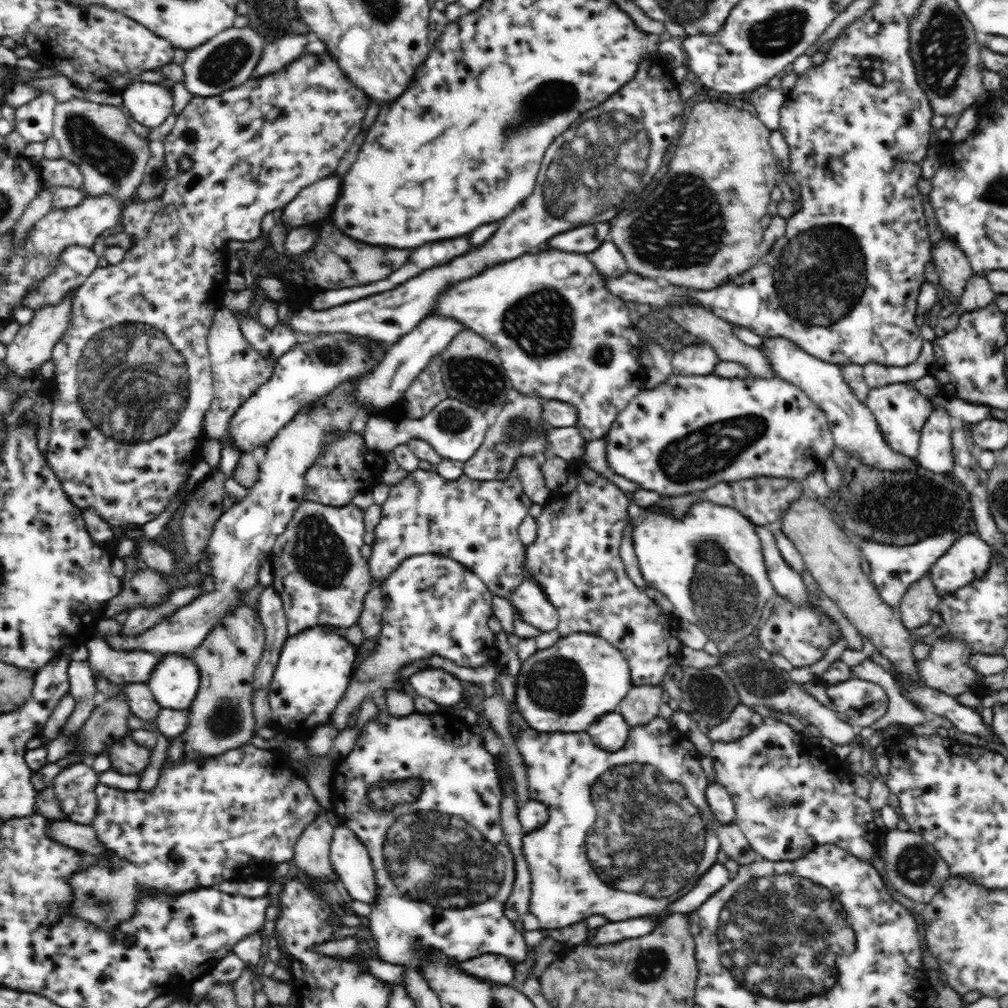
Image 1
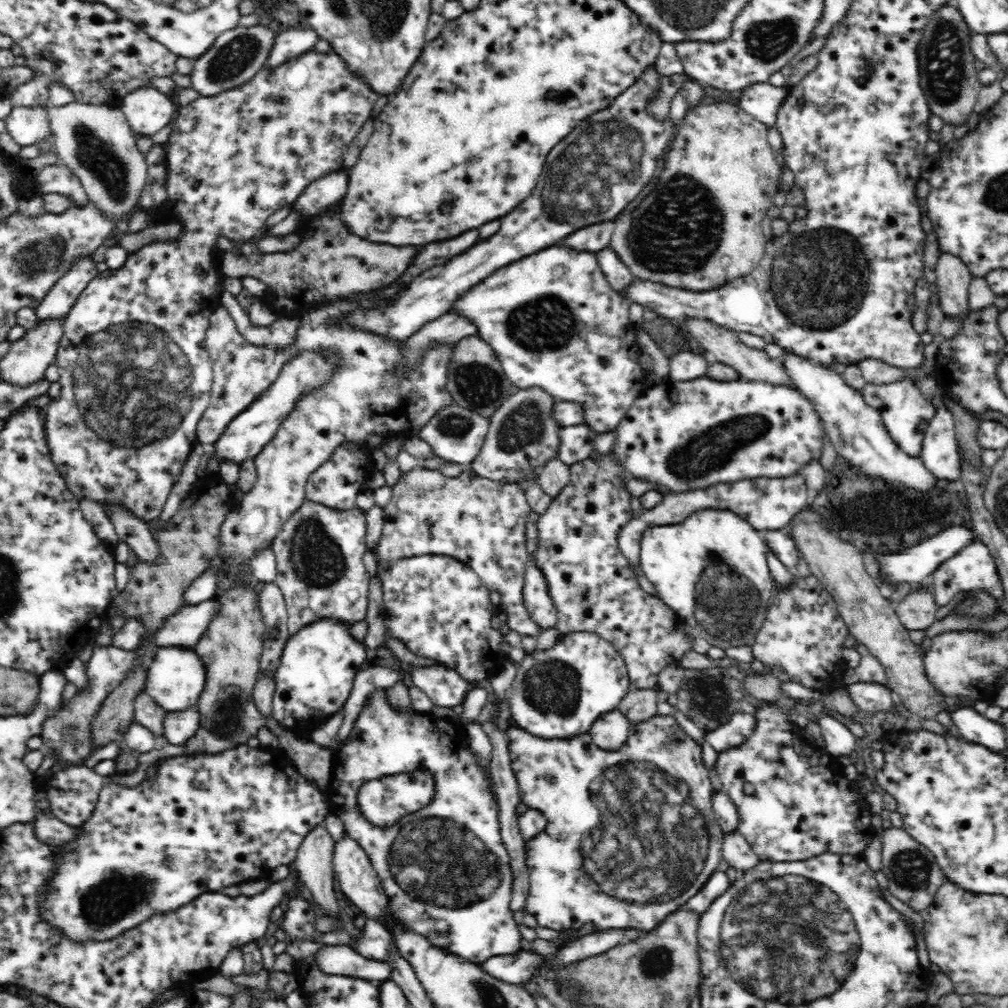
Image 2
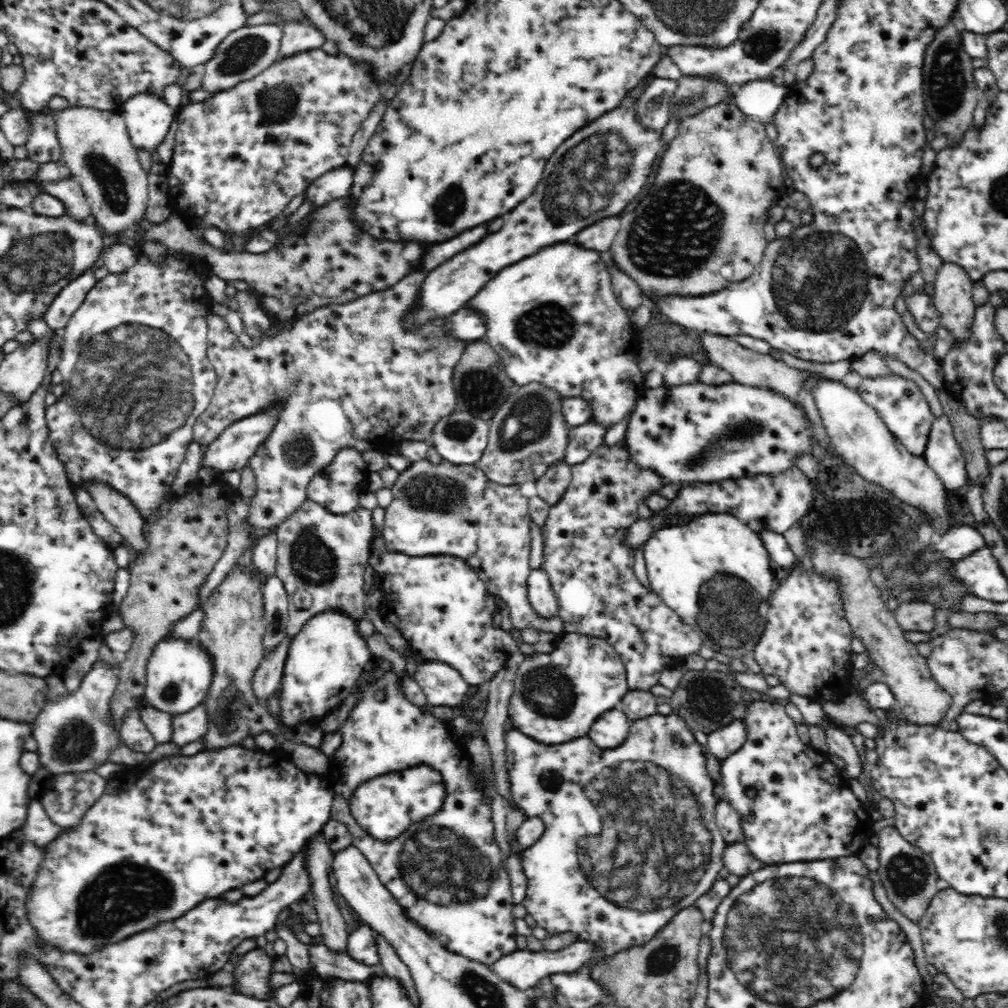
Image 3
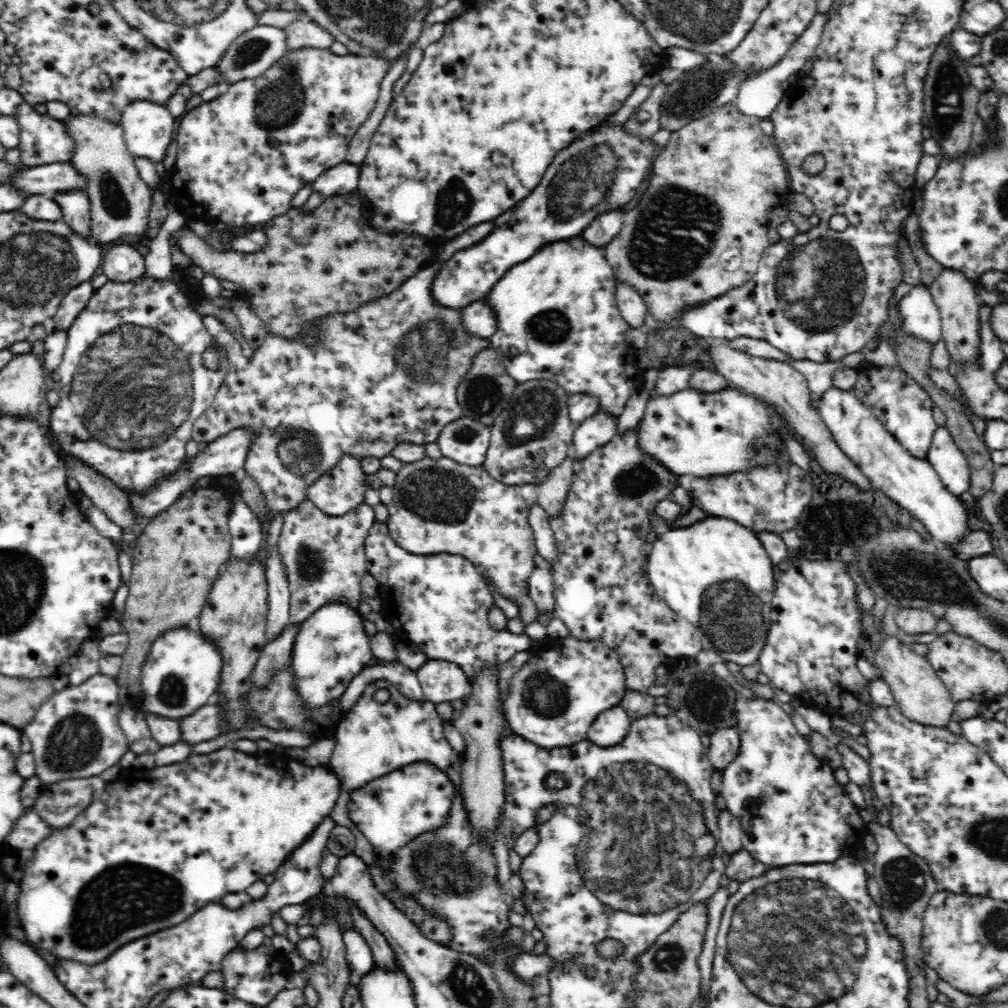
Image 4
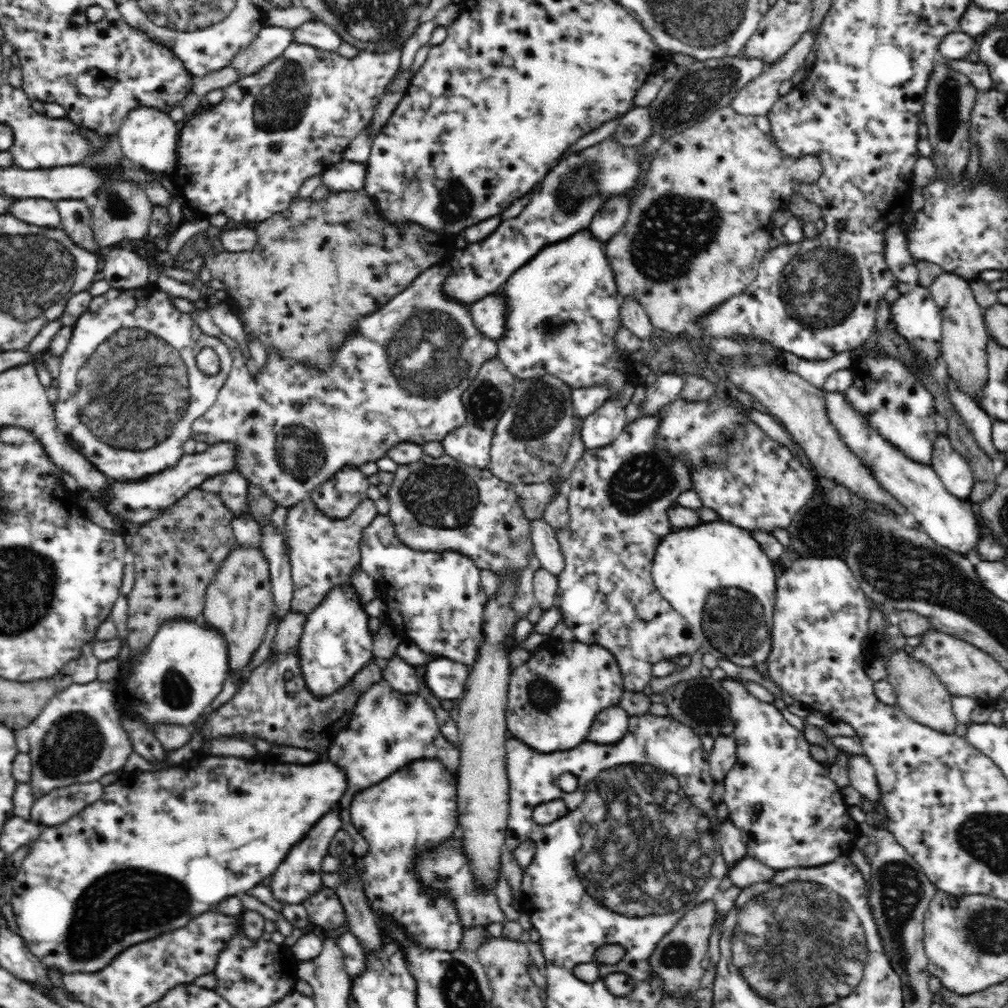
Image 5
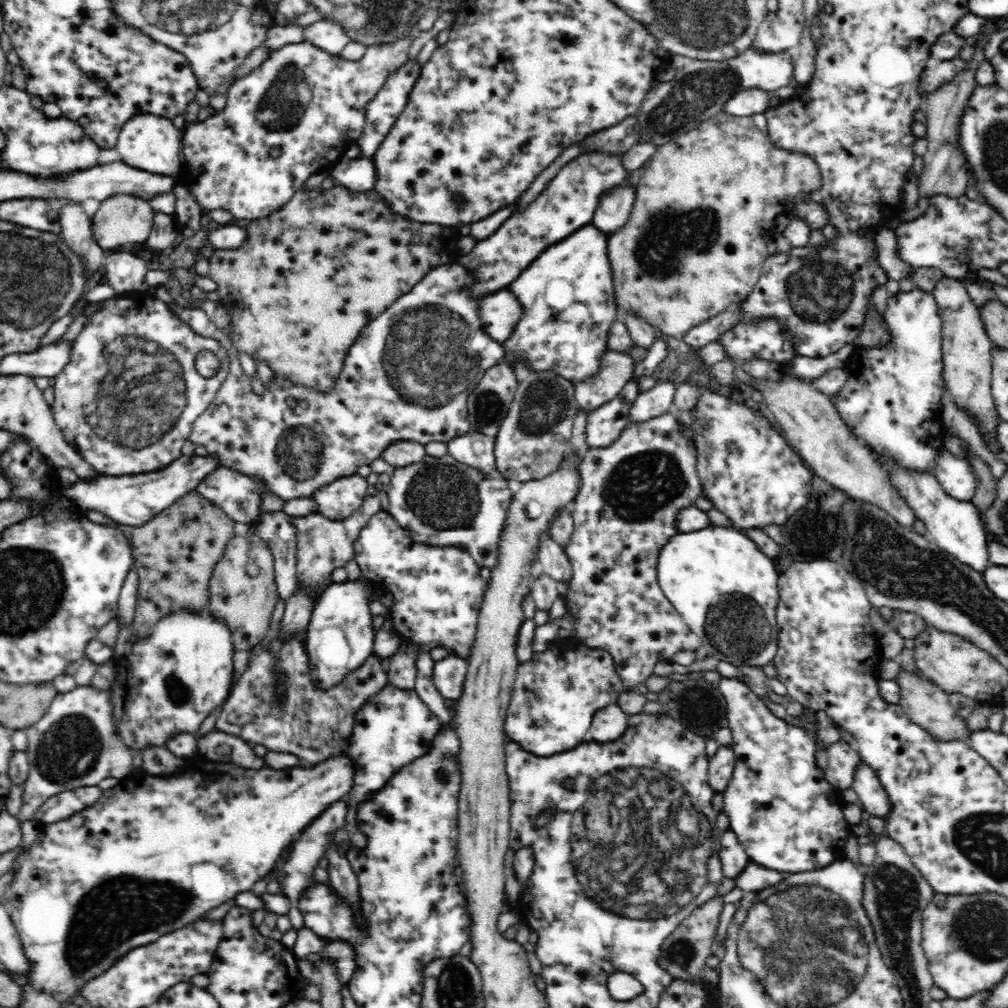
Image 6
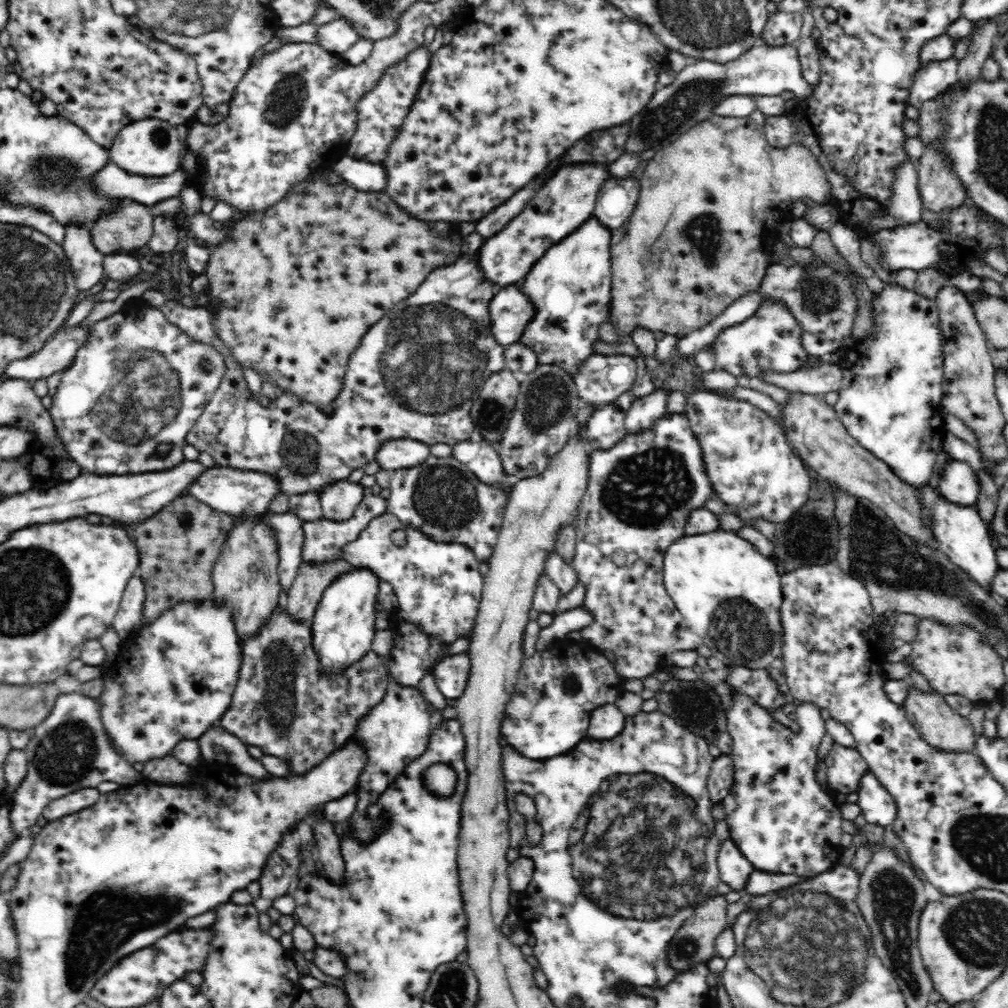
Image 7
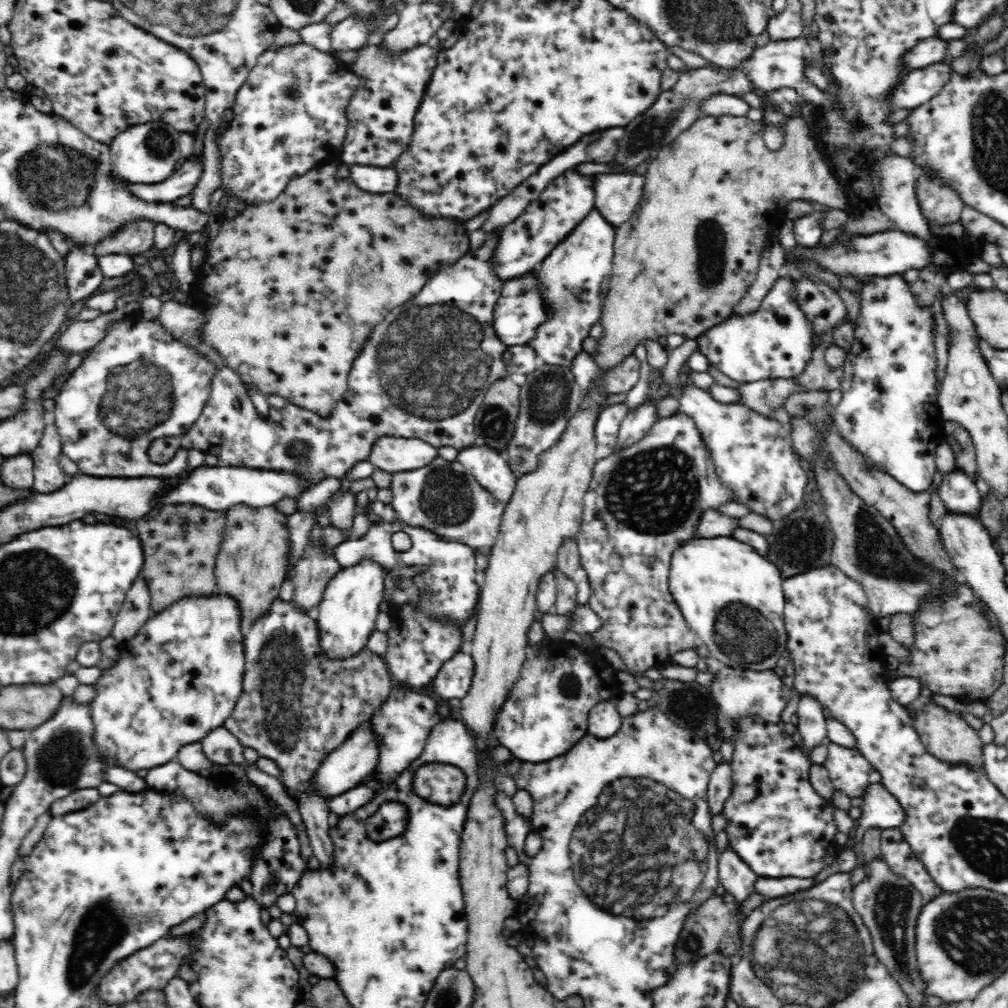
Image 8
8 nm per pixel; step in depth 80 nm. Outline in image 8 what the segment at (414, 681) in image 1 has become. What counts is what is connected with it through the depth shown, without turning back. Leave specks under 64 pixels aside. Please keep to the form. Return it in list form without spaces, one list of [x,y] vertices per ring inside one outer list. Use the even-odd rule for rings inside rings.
[[[457,652],[448,662],[442,664],[434,678],[435,692],[444,700],[464,698],[470,690],[474,676],[474,659],[471,654]]]

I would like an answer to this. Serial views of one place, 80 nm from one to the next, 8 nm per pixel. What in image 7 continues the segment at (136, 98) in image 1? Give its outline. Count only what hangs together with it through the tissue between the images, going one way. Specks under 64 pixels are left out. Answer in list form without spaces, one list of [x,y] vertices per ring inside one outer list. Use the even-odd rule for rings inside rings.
[[[159,118],[142,119],[120,130],[109,149],[113,162],[122,170],[140,176],[162,177],[176,172],[181,168],[185,153],[176,128]]]

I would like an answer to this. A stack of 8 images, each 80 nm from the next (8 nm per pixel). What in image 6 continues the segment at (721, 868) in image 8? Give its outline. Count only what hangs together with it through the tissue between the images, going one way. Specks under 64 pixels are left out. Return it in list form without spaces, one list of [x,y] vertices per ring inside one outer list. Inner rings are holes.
[[[730,828],[724,832],[716,832],[716,835],[721,841],[722,849],[719,852],[719,857],[722,861],[724,877],[736,881],[743,874],[751,860],[747,852],[744,851],[744,847],[740,845],[736,833]]]

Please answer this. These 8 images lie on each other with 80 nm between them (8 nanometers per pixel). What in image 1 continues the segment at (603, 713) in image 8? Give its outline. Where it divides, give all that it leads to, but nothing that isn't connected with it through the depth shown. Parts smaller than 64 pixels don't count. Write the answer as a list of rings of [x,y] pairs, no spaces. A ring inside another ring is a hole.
[[[615,710],[612,714],[604,714],[602,718],[592,722],[588,726],[587,733],[596,746],[600,746],[602,750],[614,752],[626,744],[630,729],[631,726],[626,719]]]

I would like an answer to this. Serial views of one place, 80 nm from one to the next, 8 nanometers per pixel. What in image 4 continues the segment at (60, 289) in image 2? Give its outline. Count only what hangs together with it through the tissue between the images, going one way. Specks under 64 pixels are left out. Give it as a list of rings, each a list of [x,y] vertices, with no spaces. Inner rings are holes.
[[[90,280],[68,290],[58,306],[58,312],[52,316],[48,323],[50,328],[56,331],[68,330],[76,321],[78,314],[86,308],[86,304],[94,292],[95,289]]]

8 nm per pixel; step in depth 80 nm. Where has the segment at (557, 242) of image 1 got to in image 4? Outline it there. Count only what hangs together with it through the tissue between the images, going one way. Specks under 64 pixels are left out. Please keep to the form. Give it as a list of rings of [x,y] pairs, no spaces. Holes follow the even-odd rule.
[[[614,209],[598,215],[583,231],[580,236],[588,243],[604,248],[622,230],[624,212]]]

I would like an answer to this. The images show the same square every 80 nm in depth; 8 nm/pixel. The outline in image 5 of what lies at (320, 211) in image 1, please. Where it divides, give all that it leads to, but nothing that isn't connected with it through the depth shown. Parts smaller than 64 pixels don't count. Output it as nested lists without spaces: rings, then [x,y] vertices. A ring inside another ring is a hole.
[[[346,159],[325,170],[315,183],[325,184],[330,195],[336,191],[362,191],[366,178],[367,163],[357,163]]]

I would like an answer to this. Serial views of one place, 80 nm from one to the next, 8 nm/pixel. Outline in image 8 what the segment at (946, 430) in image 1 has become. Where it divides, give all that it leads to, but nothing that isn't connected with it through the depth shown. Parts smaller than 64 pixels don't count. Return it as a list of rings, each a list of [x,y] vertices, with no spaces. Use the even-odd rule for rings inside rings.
[[[956,468],[943,474],[938,488],[939,496],[946,510],[952,514],[978,516],[982,497],[976,489],[976,483],[964,471]]]

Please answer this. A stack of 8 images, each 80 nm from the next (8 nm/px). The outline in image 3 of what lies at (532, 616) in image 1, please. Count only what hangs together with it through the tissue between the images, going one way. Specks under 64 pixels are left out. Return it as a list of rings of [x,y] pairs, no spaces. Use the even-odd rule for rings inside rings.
[[[543,568],[531,569],[527,578],[527,595],[531,606],[542,618],[557,615],[559,610],[556,595],[548,578],[548,573]]]

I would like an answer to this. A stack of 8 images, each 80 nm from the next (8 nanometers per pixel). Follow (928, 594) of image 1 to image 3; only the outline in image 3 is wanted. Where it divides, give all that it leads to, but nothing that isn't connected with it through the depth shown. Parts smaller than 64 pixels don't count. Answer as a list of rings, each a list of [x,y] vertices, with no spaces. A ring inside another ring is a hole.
[[[906,602],[896,608],[894,615],[899,627],[906,632],[927,632],[934,628],[936,608],[928,602]]]

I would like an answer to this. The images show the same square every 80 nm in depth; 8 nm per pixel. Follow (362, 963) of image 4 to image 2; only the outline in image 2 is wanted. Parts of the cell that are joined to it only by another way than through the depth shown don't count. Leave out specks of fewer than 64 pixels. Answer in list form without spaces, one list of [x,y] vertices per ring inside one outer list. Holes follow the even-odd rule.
[[[377,689],[369,694],[344,744],[334,751],[333,771],[328,790],[331,812],[344,823],[346,834],[366,851],[389,900],[388,920],[379,922],[368,918],[361,931],[362,936],[358,935],[354,940],[353,950],[364,958],[387,962],[387,958],[393,952],[398,953],[394,934],[400,929],[414,931],[446,953],[476,964],[486,962],[493,956],[511,955],[522,951],[523,937],[510,909],[514,876],[510,868],[508,851],[501,838],[498,802],[492,797],[493,787],[488,787],[490,783],[487,774],[478,765],[477,758],[471,753],[467,740],[463,737],[463,727],[456,724],[456,732],[460,740],[466,744],[466,750],[452,750],[452,738],[442,738],[431,714],[420,713],[413,708],[396,709],[388,703],[386,689]],[[418,768],[426,768],[426,772],[434,776],[436,794],[434,802],[428,808],[410,815],[406,814],[398,823],[387,828],[374,826],[362,812],[358,811],[357,794],[362,783],[404,771],[415,771]]]

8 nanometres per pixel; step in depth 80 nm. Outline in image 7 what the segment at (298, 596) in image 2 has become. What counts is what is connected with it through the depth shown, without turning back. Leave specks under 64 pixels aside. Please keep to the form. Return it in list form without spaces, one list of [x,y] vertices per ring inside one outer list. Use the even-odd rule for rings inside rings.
[[[368,494],[356,507],[352,518],[336,522],[326,518],[318,518],[312,522],[303,522],[304,548],[302,548],[302,563],[323,563],[343,559],[343,546],[349,542],[358,540],[359,534],[368,526],[372,518],[386,514],[386,499],[378,494]]]

